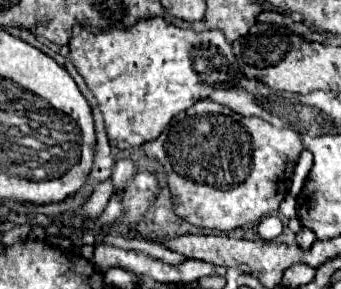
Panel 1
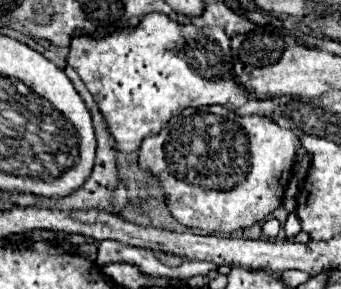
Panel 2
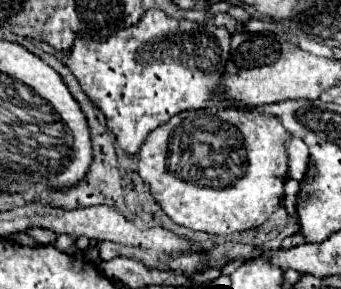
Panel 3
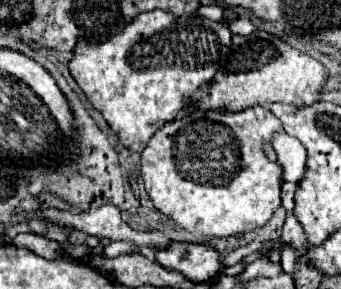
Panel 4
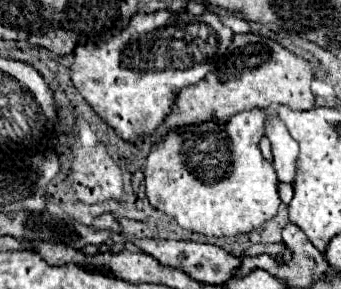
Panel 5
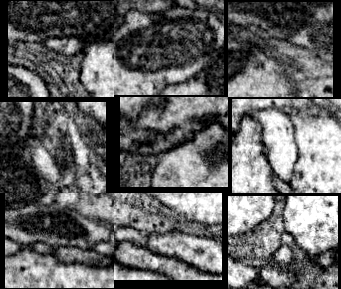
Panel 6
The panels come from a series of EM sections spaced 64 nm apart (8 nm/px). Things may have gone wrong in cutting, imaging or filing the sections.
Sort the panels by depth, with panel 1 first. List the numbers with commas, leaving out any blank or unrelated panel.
1, 2, 3, 4, 5, 6

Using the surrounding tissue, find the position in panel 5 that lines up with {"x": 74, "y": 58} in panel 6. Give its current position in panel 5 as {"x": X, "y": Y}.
{"x": 67, "y": 58}

